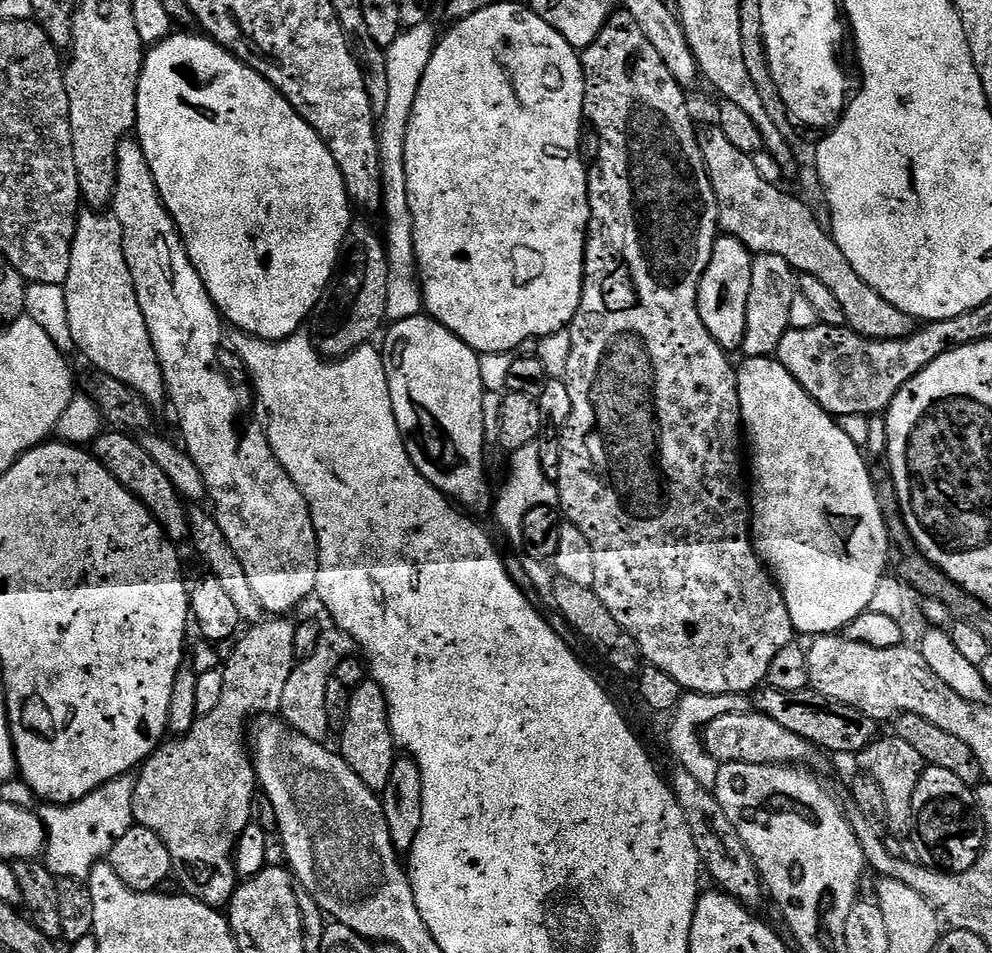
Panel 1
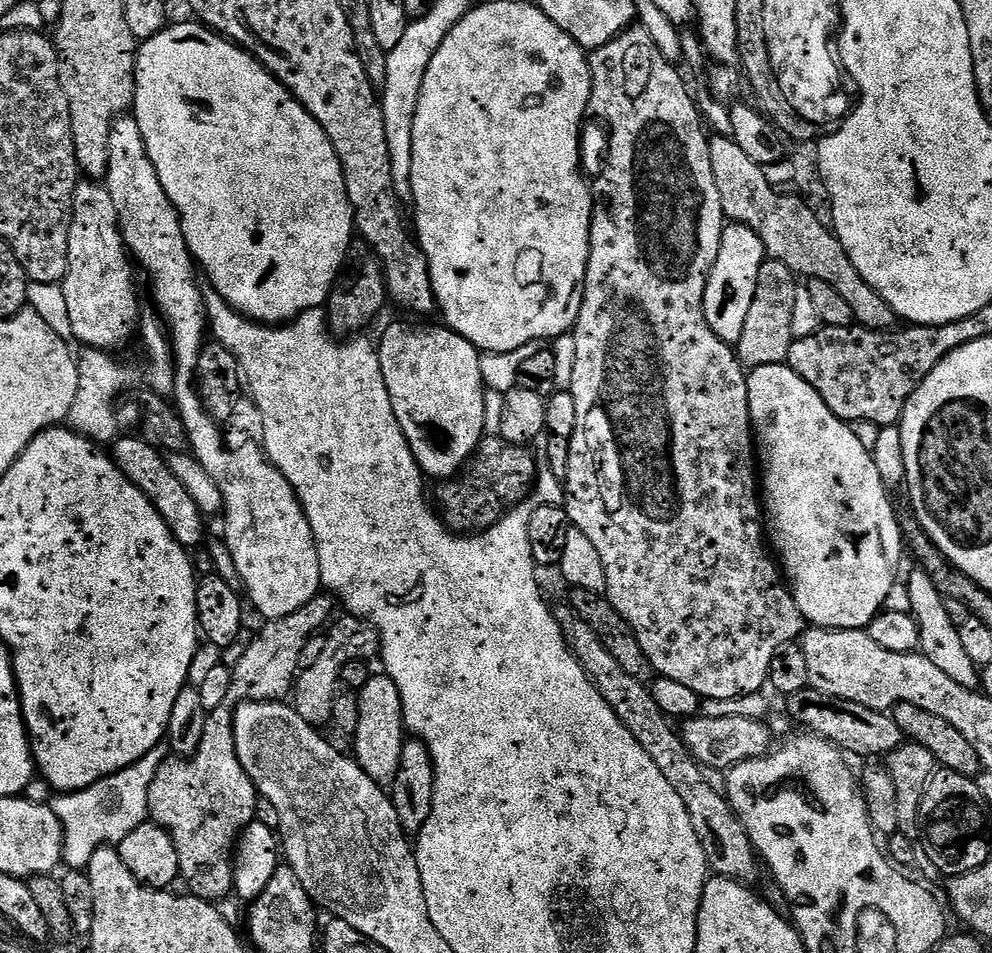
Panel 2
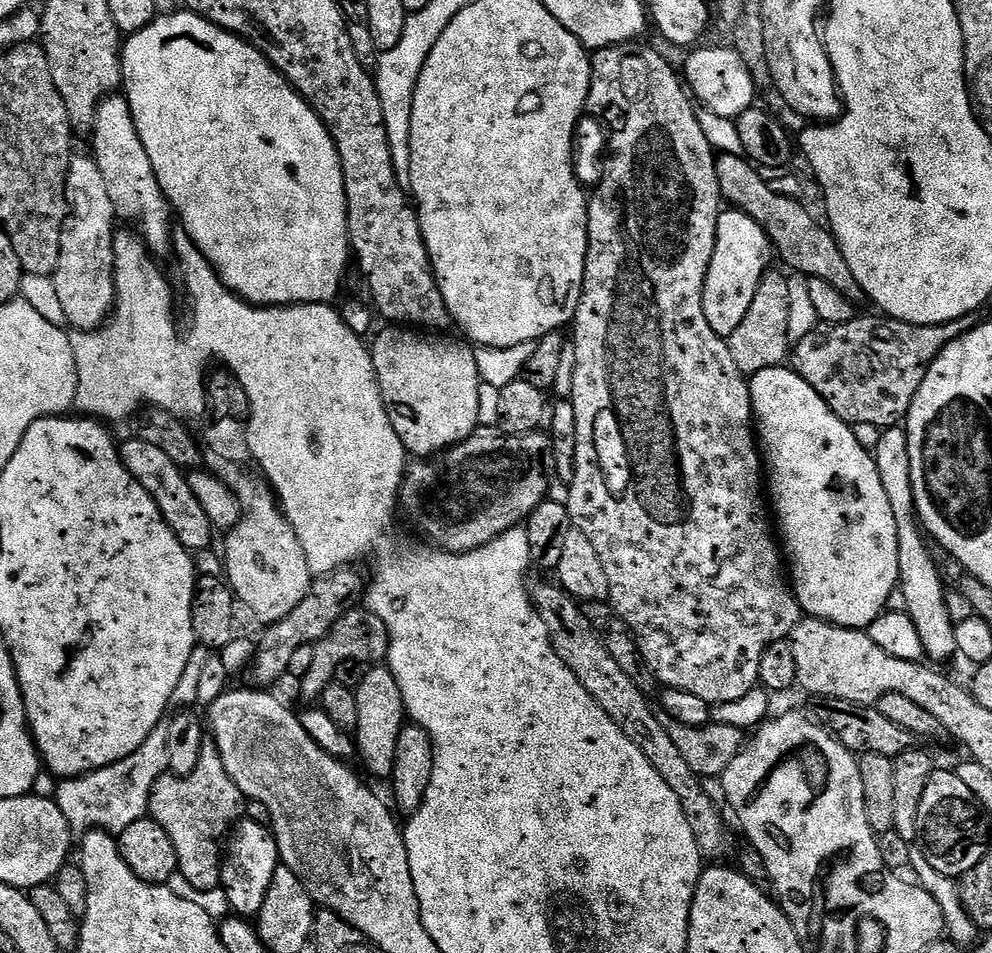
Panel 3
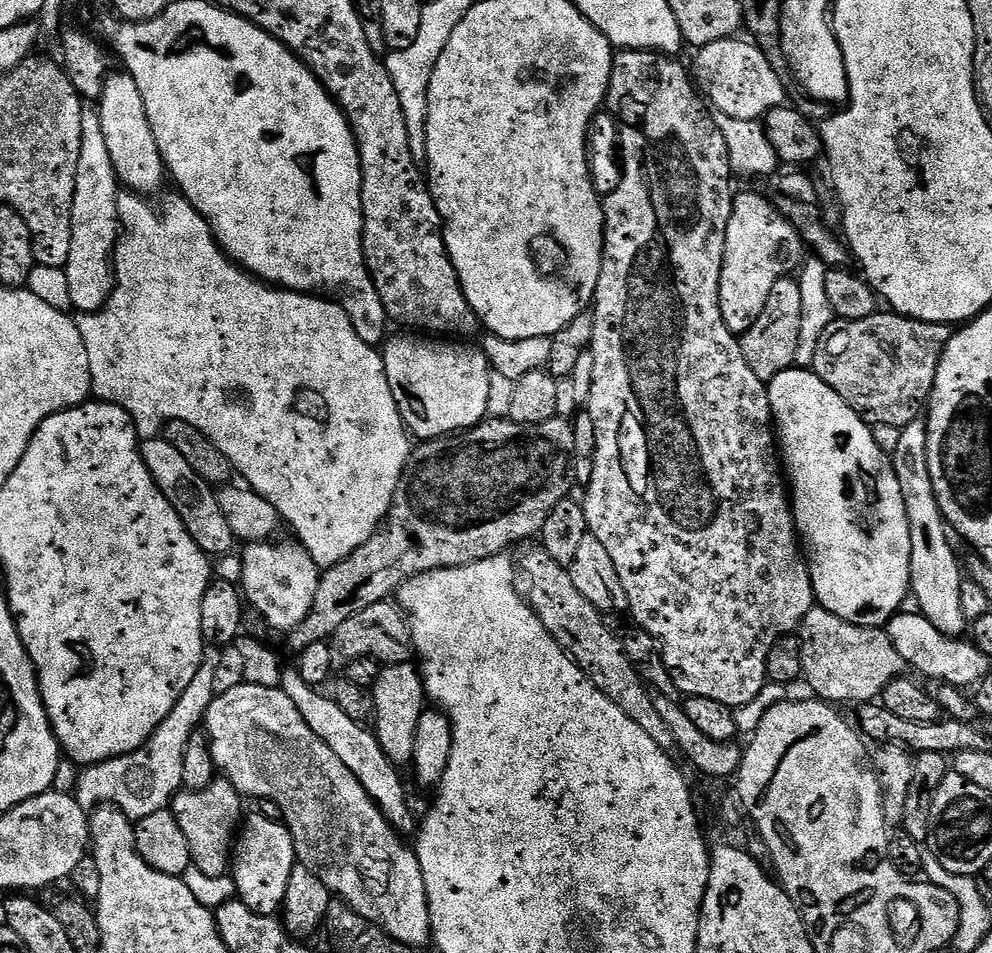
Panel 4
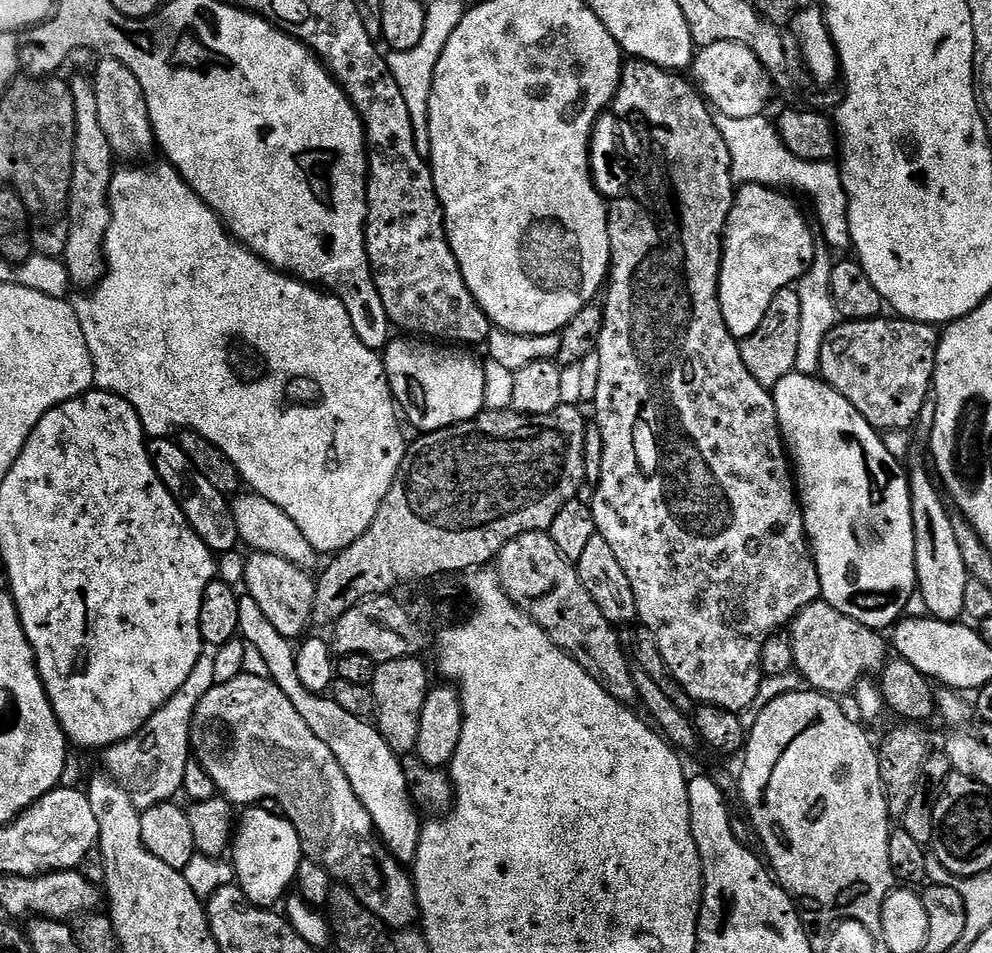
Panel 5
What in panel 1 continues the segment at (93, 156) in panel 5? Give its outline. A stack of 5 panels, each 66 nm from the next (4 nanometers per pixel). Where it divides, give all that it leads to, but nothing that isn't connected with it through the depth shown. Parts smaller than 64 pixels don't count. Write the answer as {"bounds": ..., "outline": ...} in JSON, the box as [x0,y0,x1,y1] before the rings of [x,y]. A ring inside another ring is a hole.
{"bounds":[63,210,165,406],"outline":[[[100,210],[81,211],[76,219],[76,233],[70,250],[70,274],[63,287],[75,351],[81,352],[100,374],[133,388],[149,406],[165,403],[164,375],[158,354],[150,342],[150,330],[146,330],[146,318],[142,318],[142,310],[138,306],[138,296],[134,294],[130,266],[126,266],[126,254],[122,250],[122,230],[115,216]]]}

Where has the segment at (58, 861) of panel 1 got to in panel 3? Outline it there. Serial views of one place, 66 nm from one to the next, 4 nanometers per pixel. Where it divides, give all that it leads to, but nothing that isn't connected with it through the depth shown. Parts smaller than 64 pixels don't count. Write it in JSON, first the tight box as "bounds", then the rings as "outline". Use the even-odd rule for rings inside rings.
{"bounds":[54,740,170,834],"outline":[[[147,740],[137,752],[110,766],[87,772],[84,776],[64,778],[57,783],[60,785],[56,788],[54,799],[73,829],[107,830],[120,834],[134,821],[149,815],[154,786],[170,768],[169,749],[160,748],[158,740]]]}

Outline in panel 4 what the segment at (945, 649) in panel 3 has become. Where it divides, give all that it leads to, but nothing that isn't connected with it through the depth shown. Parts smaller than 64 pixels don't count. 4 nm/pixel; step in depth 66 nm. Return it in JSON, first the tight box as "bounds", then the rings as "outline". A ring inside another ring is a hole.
{"bounds":[892,418,970,638],"outline":[[[921,418],[908,424],[903,429],[900,443],[892,456],[906,504],[907,521],[910,522],[910,592],[916,598],[916,608],[920,615],[925,616],[942,634],[960,638],[965,635],[970,624],[962,614],[962,564],[961,561],[960,564],[956,561],[956,552],[952,549],[953,537],[937,504],[933,483],[930,482],[926,458],[927,437],[927,419]]]}

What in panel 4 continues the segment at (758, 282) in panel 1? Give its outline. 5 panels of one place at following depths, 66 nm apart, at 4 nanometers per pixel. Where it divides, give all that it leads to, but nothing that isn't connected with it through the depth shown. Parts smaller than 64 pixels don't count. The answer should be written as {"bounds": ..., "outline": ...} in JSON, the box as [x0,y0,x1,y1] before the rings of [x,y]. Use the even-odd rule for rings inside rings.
{"bounds":[739,279,802,382],"outline":[[[788,279],[774,282],[762,314],[758,314],[755,322],[739,337],[742,354],[750,370],[754,370],[754,374],[765,382],[796,364],[798,334],[802,330],[802,290],[795,279]]]}

